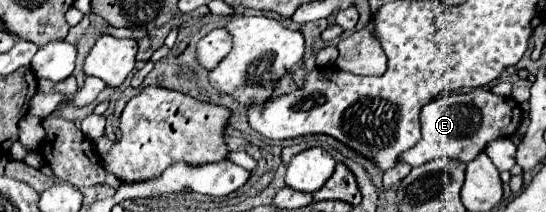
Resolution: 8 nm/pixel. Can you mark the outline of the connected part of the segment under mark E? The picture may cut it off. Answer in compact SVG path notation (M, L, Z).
M475 88L467 94L449 94L435 98L421 110L421 140L401 154L411 166L421 166L435 158L453 158L471 162L485 146L499 138L511 138L523 122L521 106L509 96L497 96L487 88Z

